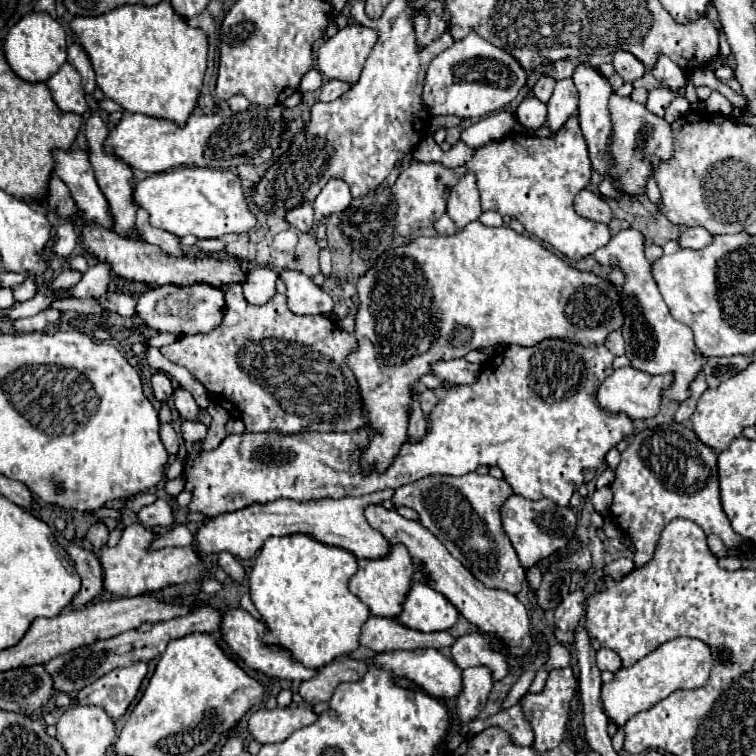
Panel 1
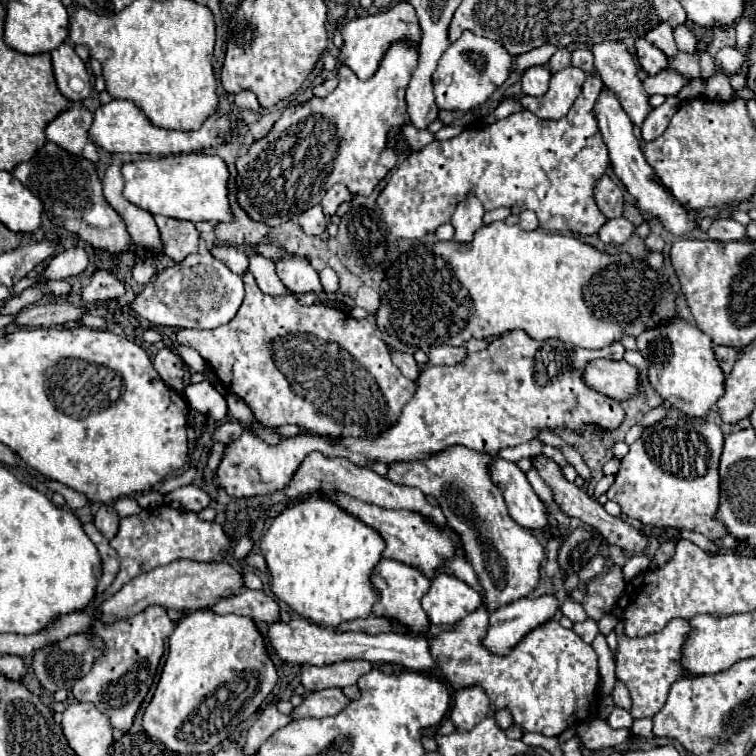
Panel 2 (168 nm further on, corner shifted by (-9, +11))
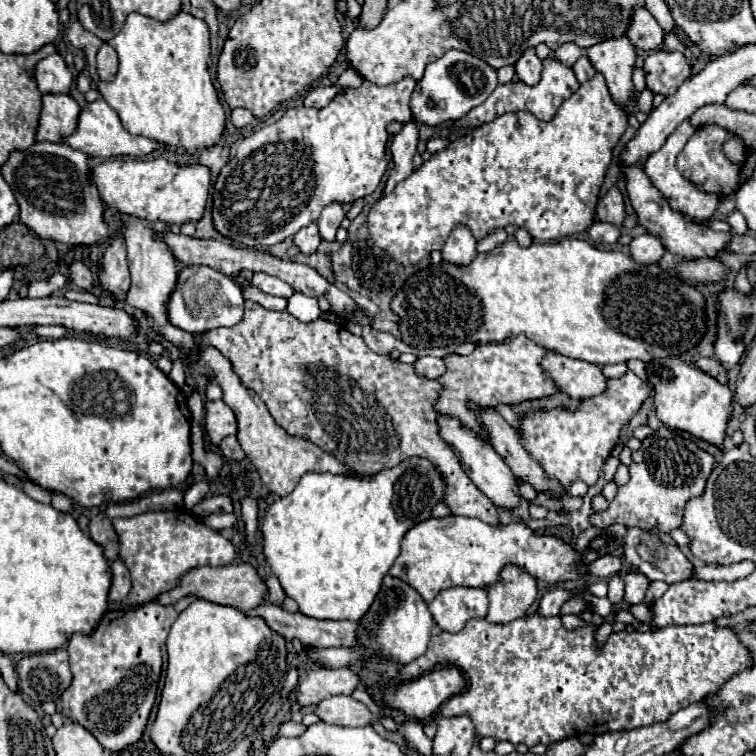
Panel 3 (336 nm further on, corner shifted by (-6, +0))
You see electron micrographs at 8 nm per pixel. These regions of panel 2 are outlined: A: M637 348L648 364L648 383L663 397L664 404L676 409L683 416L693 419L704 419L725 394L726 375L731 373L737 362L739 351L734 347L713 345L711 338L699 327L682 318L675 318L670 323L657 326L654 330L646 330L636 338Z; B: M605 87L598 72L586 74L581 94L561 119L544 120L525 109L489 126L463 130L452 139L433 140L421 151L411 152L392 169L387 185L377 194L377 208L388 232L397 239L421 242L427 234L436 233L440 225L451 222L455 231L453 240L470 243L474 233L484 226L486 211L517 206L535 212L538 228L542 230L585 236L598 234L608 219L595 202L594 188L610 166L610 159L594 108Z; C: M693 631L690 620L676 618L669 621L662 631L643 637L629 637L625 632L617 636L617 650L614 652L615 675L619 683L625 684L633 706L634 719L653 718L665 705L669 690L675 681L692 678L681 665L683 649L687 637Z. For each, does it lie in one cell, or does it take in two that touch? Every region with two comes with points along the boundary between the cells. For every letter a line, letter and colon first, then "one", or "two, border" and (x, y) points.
A: two, border (713, 345), (711, 347), (714, 358), (725, 376)
B: two, border (485, 211), (478, 200), (470, 193), (456, 206), (449, 219), (450, 221)
C: one

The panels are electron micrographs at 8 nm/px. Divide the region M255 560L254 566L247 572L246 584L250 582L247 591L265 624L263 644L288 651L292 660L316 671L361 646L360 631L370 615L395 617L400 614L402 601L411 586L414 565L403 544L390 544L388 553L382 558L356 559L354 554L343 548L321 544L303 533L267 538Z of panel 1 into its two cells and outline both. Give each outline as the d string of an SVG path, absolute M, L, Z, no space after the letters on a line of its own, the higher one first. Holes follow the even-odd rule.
M297 533L267 538L255 560L246 584L250 582L247 591L265 624L263 644L288 651L292 660L316 671L361 646L360 631L370 610L349 590L350 577L358 570L354 554Z
M390 544L388 553L382 558L357 559L358 570L350 577L349 590L368 606L371 616L398 616L402 610L402 601L411 586L413 565L408 549L403 544Z

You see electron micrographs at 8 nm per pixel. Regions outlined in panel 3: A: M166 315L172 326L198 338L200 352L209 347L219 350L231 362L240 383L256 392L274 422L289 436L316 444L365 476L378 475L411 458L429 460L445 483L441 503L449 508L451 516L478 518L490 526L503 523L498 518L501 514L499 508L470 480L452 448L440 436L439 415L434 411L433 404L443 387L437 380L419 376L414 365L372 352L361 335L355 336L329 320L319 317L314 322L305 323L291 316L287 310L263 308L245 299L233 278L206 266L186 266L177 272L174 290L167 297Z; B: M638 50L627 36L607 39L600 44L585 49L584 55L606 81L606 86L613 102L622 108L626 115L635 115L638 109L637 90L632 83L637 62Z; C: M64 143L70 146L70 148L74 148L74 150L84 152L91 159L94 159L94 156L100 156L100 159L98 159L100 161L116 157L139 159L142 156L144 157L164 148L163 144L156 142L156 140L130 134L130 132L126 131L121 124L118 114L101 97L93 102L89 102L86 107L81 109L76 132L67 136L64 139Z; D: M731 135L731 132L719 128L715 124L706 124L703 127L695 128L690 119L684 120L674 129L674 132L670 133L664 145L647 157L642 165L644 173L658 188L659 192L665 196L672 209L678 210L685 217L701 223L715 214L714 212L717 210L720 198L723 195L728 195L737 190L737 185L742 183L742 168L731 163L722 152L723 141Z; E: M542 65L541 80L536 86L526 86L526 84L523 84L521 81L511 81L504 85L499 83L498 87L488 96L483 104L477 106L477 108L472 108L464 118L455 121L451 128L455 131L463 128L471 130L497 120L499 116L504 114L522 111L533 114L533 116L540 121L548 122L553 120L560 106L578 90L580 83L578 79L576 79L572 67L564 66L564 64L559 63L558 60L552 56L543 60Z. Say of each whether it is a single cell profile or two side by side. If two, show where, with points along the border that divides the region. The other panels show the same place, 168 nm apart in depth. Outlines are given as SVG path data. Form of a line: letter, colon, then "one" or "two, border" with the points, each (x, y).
A: two, border (245, 299), (242, 317), (234, 325), (230, 327), (216, 327), (205, 331), (199, 338)
B: one
C: one
D: two, border (699, 128), (679, 152), (675, 166), (693, 183), (706, 191), (717, 191), (722, 195)
E: one

